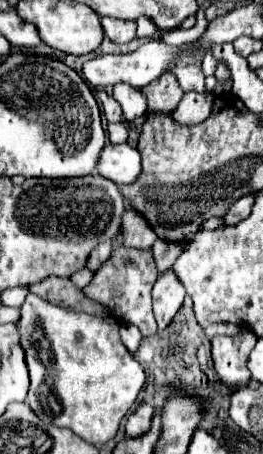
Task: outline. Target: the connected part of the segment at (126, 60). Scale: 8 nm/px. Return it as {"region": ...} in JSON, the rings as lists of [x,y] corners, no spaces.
{"region":[[[153,38],[145,44],[141,44],[131,54],[119,54],[119,56],[107,54],[107,56],[95,56],[95,58],[87,60],[83,64],[83,76],[93,88],[117,84],[117,82],[127,82],[131,86],[143,88],[165,72],[165,62],[169,62],[169,58],[173,58],[173,54],[177,54],[177,50],[181,50],[181,46],[167,46],[167,44],[161,44],[157,38]]]}

